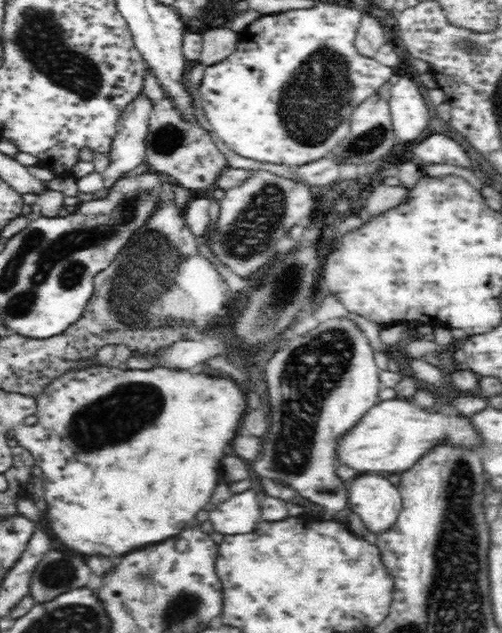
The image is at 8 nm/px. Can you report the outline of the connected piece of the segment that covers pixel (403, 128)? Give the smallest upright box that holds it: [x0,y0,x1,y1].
[388,73,428,143]

